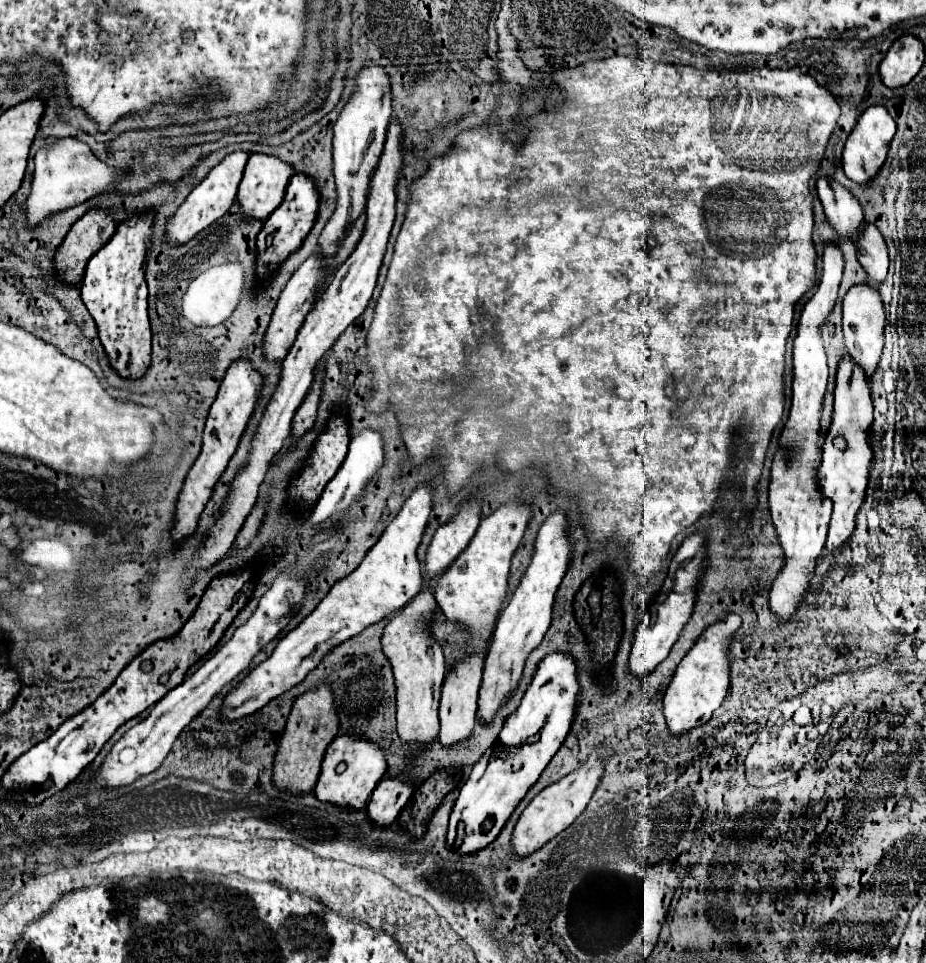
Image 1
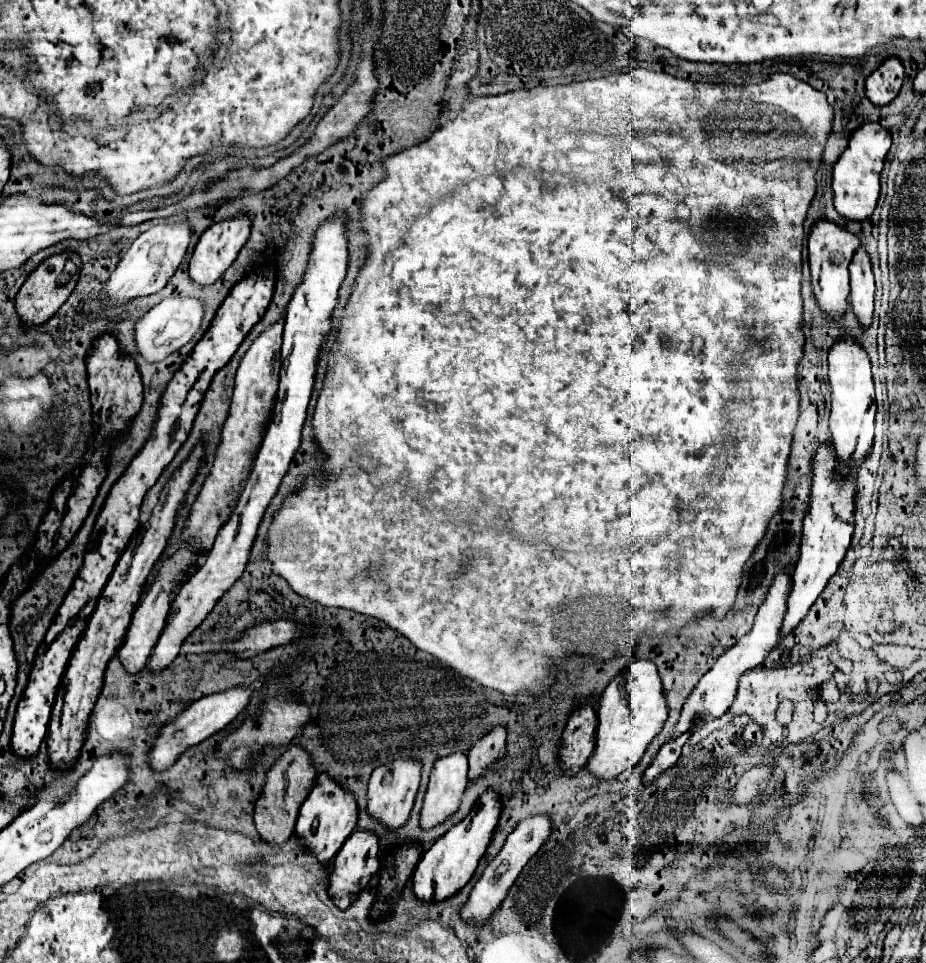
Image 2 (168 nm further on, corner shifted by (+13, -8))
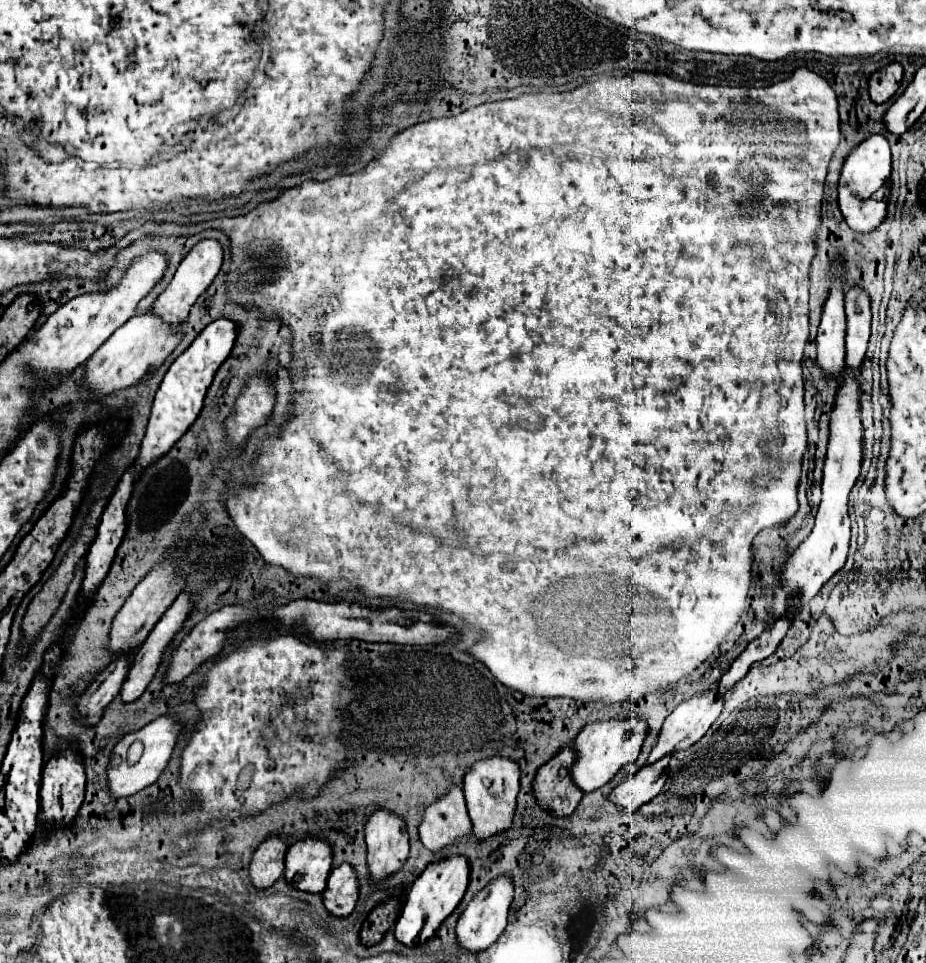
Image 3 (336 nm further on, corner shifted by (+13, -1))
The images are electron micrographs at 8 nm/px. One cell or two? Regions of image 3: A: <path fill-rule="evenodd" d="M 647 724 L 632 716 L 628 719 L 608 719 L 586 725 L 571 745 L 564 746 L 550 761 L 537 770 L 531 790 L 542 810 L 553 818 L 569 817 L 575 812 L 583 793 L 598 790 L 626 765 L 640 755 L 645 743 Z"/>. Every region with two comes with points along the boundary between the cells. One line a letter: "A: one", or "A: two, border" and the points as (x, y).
A: two, border (572, 744), (575, 758), (571, 763), (569, 776), (582, 793)

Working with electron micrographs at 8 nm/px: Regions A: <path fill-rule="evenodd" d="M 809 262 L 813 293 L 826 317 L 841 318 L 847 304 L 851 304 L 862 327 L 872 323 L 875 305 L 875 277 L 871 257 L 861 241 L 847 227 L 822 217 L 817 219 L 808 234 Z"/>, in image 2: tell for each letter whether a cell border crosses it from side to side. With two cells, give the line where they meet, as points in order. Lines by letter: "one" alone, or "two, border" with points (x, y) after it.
A: two, border (860, 245), (853, 253), (848, 265), (849, 303)

